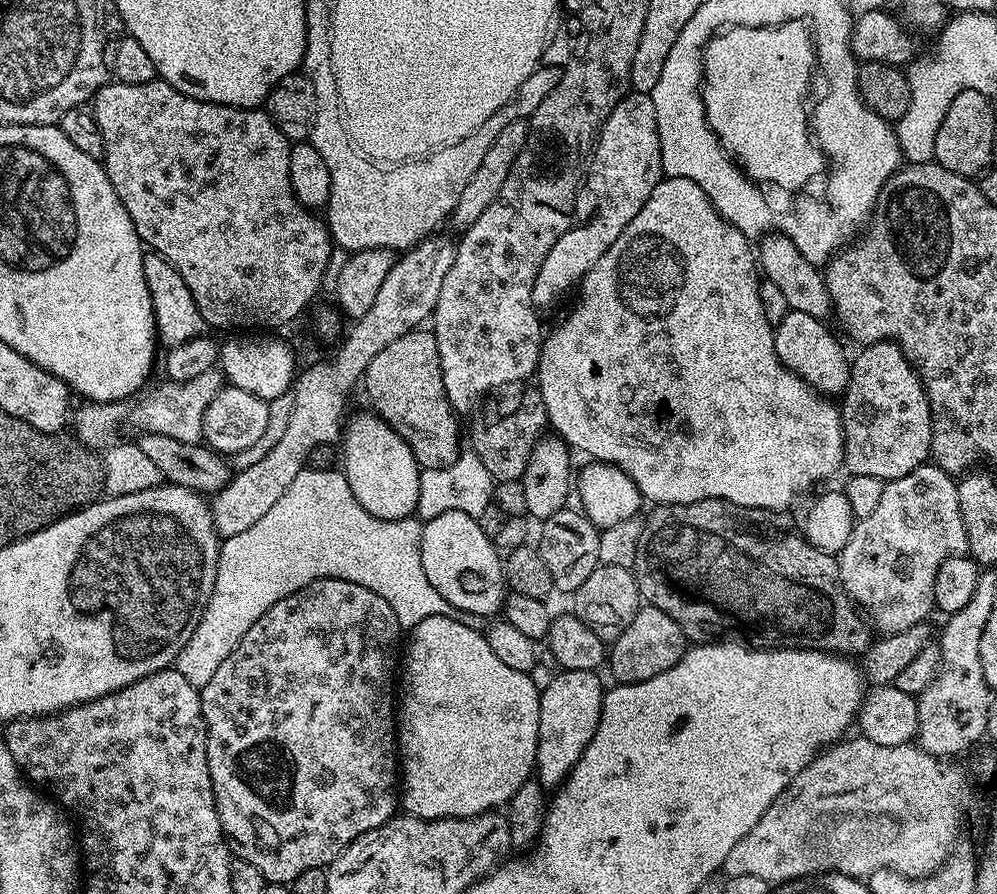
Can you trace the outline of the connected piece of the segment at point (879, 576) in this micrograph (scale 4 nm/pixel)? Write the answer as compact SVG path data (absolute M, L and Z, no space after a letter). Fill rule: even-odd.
M934 462L920 464L910 470L910 474L887 481L882 490L882 502L878 502L868 517L855 521L849 541L838 553L840 577L848 597L856 601L881 633L906 632L910 626L925 623L936 608L934 578L942 562L967 553L966 526L962 522L962 510L958 510L956 486L957 481Z

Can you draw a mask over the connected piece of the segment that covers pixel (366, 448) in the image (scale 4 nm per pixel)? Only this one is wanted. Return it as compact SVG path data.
M371 410L360 412L350 420L342 428L342 471L346 482L350 482L350 490L354 490L354 498L362 502L366 511L383 520L411 517L417 511L422 469L417 464L410 446L406 446L404 439Z

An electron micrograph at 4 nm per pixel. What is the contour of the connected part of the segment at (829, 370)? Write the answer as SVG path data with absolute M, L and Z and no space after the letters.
M789 310L786 318L782 318L782 322L775 325L774 350L782 366L805 380L817 392L829 398L836 398L848 385L850 356L844 353L843 346L836 341L835 334L826 325L828 324L823 319Z

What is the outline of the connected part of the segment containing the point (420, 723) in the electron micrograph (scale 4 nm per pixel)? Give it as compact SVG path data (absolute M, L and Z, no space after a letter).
M455 615L422 618L418 626L410 629L409 636L412 637L409 640L407 637L406 651L402 656L404 680L402 676L402 691L398 696L398 752L402 757L402 791L398 800L403 811L420 820L450 820L457 816L476 816L479 812L503 809L511 796L533 775L536 766L541 689L538 684L536 688L529 673L519 672L511 666L504 665L496 657L494 650L490 650L490 642L484 632L470 630L470 626L466 626L463 619Z

